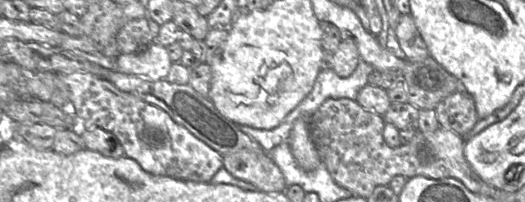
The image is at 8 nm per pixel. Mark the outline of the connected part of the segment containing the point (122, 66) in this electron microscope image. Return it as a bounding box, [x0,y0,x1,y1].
[117,40,172,81]

